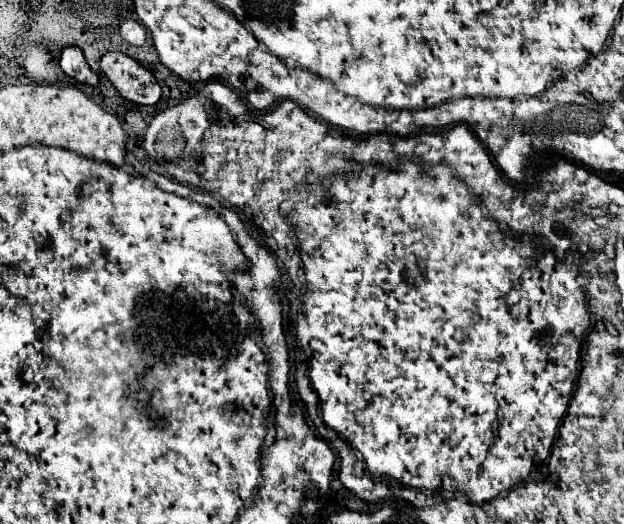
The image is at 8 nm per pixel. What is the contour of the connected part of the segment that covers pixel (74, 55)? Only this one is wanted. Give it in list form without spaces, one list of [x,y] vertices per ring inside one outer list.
[[[75,45],[63,49],[59,65],[69,77],[73,77],[79,83],[87,83],[87,85],[97,85],[99,83],[99,75],[87,65],[83,51]]]

